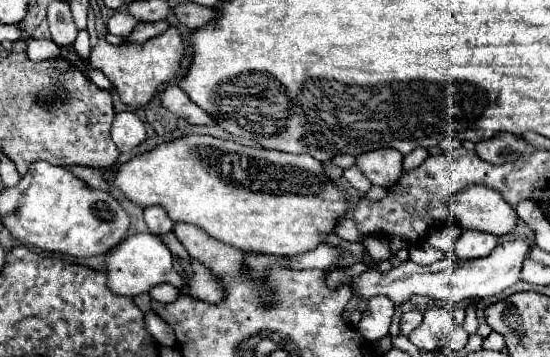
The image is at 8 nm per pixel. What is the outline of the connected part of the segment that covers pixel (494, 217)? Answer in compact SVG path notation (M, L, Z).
M474 185L456 193L450 211L462 229L478 229L494 235L508 235L520 221L516 209L494 189Z

